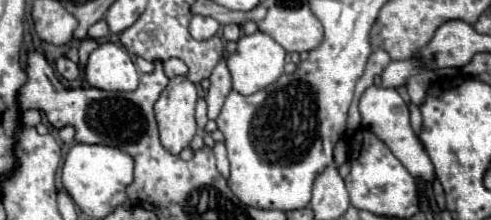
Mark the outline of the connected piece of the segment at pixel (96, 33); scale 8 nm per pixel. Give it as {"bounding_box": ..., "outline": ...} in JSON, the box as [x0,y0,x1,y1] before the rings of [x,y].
{"bounding_box":[89,20,109,40],"outline":[[[99,20],[99,22],[95,22],[95,24],[89,28],[89,38],[101,40],[101,38],[105,38],[107,34],[109,34],[109,26],[107,26],[105,20]]]}

